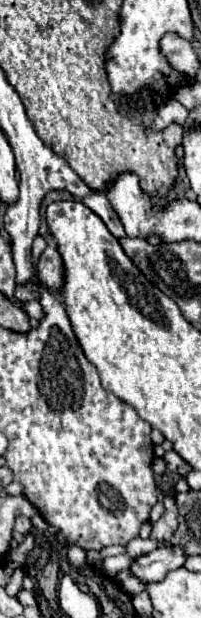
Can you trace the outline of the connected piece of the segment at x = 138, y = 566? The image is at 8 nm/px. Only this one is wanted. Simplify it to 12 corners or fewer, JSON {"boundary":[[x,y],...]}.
{"boundary":[[179,547],[139,555],[131,573],[141,583],[159,583],[185,563]]}

